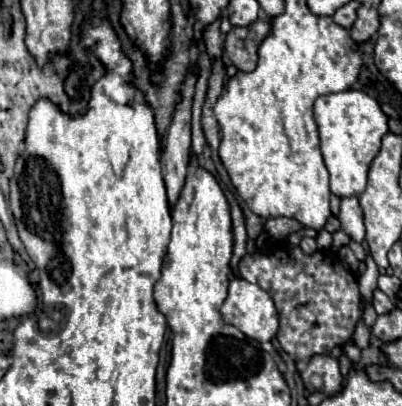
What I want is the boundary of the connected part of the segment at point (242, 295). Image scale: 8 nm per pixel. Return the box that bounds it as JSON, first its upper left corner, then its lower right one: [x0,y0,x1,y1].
[220,278,280,341]

